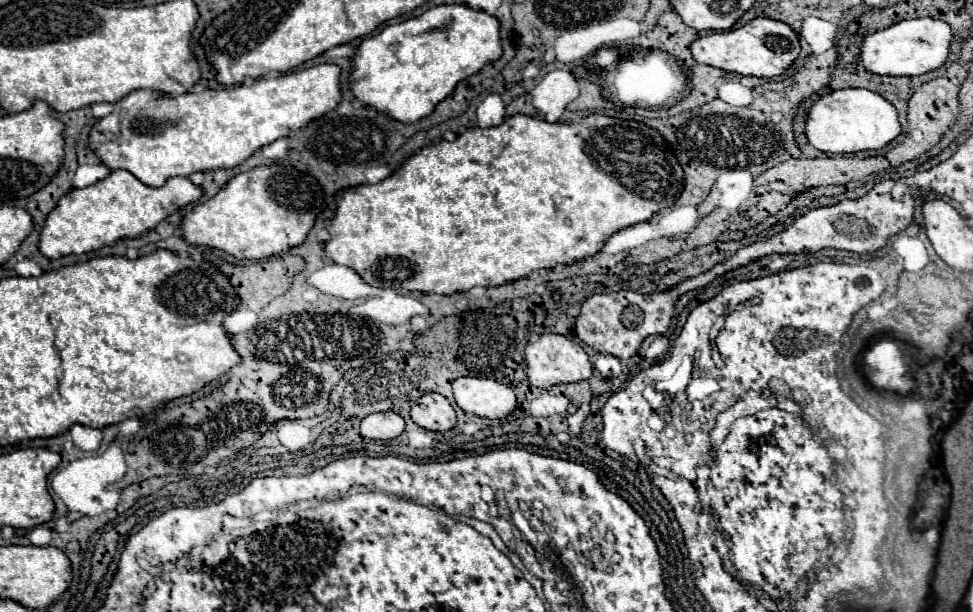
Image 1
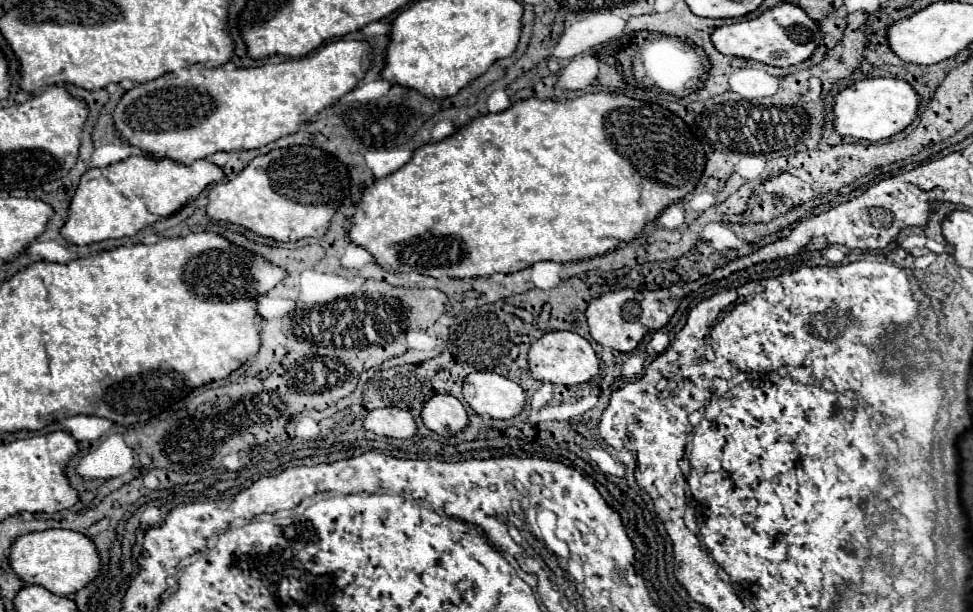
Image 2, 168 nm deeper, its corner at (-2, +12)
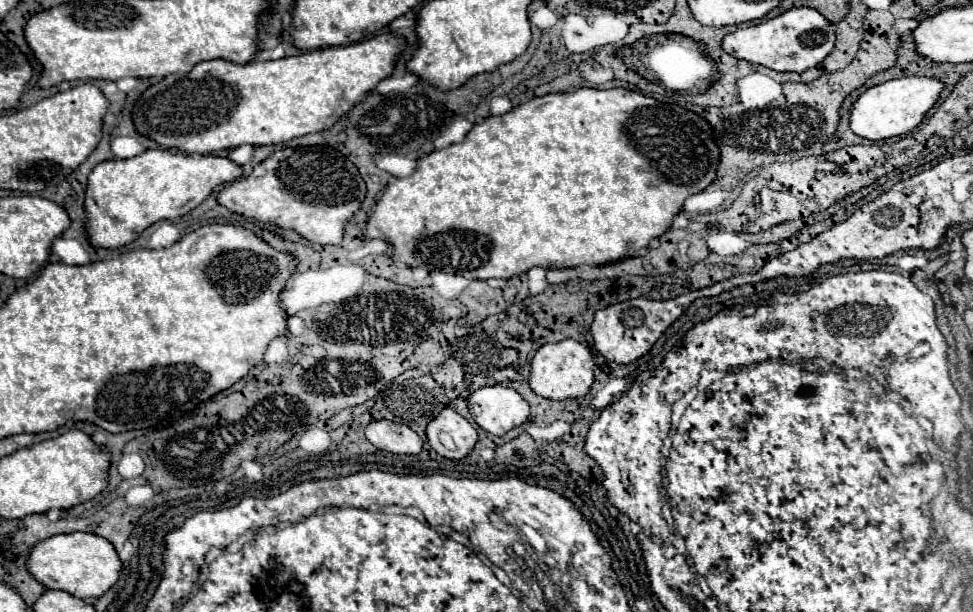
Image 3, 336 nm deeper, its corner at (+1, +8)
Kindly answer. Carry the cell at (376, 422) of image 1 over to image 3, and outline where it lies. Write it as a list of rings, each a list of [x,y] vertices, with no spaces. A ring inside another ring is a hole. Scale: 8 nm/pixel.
[[[387,419],[371,421],[365,429],[365,435],[377,449],[385,449],[399,455],[417,455],[423,447],[421,437],[409,425]]]

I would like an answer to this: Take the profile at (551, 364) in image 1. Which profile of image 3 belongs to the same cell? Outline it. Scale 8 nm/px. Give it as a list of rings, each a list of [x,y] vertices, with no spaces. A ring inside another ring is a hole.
[[[563,339],[559,343],[545,343],[535,351],[535,357],[531,361],[531,373],[529,373],[529,385],[537,395],[543,395],[547,399],[567,399],[567,397],[583,397],[587,395],[591,383],[593,383],[593,355],[591,351],[573,339]]]

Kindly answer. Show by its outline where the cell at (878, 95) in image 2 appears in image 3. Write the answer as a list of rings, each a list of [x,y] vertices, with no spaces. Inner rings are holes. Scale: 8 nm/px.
[[[901,77],[863,91],[849,111],[849,127],[855,135],[869,141],[883,141],[913,131],[925,113],[935,105],[943,83],[927,77]]]

